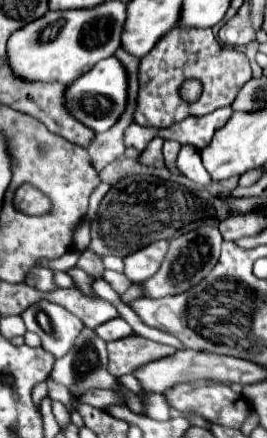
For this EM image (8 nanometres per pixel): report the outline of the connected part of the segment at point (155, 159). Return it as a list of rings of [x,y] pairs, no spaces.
[[[154,137],[150,141],[150,145],[138,155],[136,161],[140,165],[146,165],[146,167],[156,167],[156,169],[166,167],[164,165],[164,155],[162,155],[162,145],[164,145],[164,139],[162,137]]]

